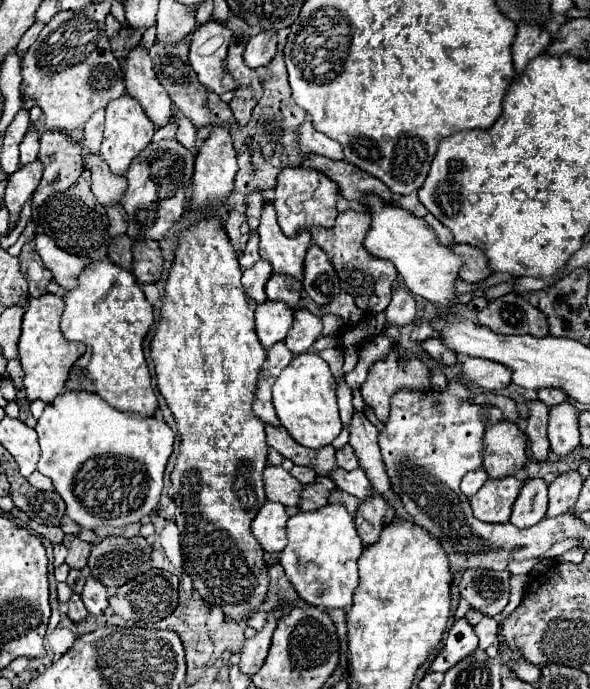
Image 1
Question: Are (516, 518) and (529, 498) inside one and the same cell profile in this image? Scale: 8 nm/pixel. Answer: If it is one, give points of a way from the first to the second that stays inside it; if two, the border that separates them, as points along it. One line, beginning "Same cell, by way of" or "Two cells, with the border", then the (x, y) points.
Same cell, by way of (515, 517)

